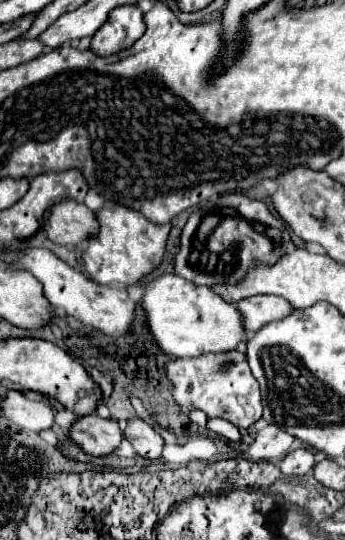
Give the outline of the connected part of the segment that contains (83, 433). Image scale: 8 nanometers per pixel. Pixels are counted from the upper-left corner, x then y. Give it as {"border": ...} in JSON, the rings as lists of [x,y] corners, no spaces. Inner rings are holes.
{"border":[[[88,415],[72,423],[70,439],[74,439],[92,457],[106,457],[118,451],[124,433],[118,427],[116,419]]]}

